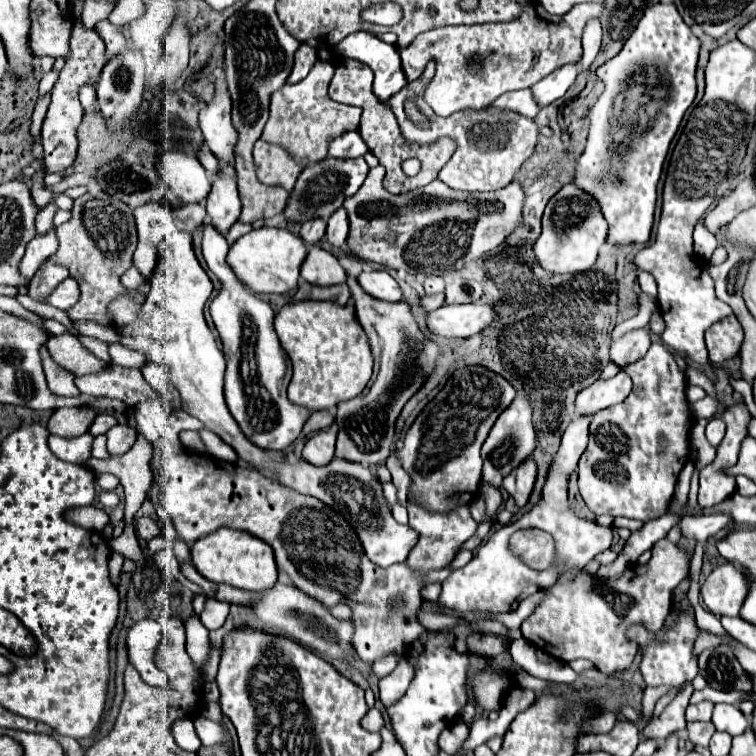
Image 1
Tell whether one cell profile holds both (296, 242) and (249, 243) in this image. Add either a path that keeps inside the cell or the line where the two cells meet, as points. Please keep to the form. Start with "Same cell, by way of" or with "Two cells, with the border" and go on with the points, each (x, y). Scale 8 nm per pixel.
Same cell, by way of (269, 252)

